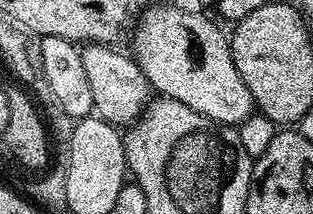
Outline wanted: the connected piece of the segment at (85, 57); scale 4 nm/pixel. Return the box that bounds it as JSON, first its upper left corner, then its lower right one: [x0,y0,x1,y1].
[81,43,152,125]

